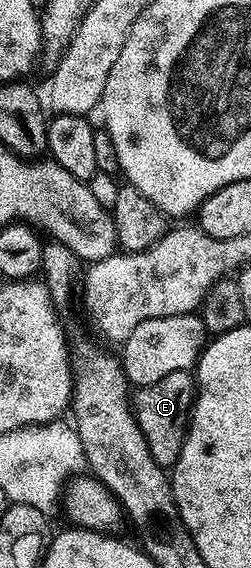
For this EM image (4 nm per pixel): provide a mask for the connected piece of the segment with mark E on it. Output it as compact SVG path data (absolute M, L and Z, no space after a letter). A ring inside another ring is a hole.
M188 369L172 371L172 375L164 375L164 379L159 379L156 383L143 385L133 394L134 417L148 443L148 451L152 451L152 459L156 459L158 465L173 467L176 459L180 459L186 431L190 428L195 396L196 377Z

